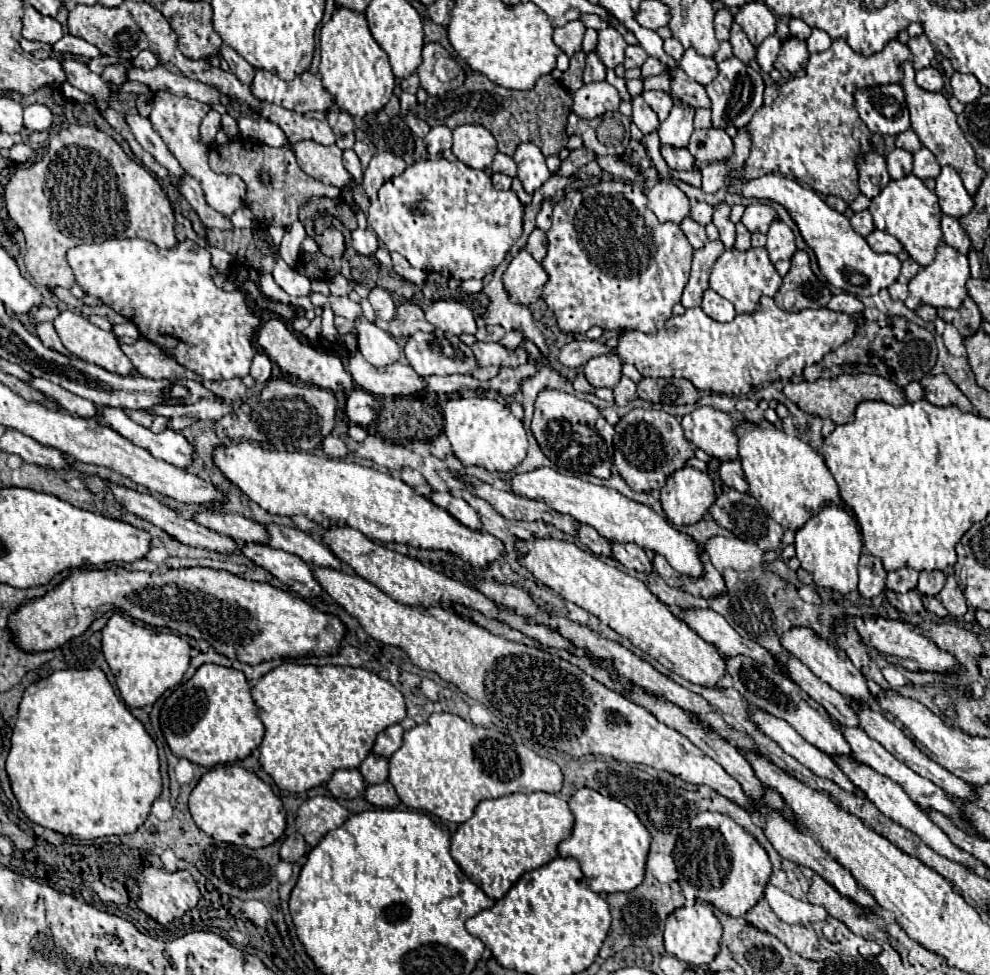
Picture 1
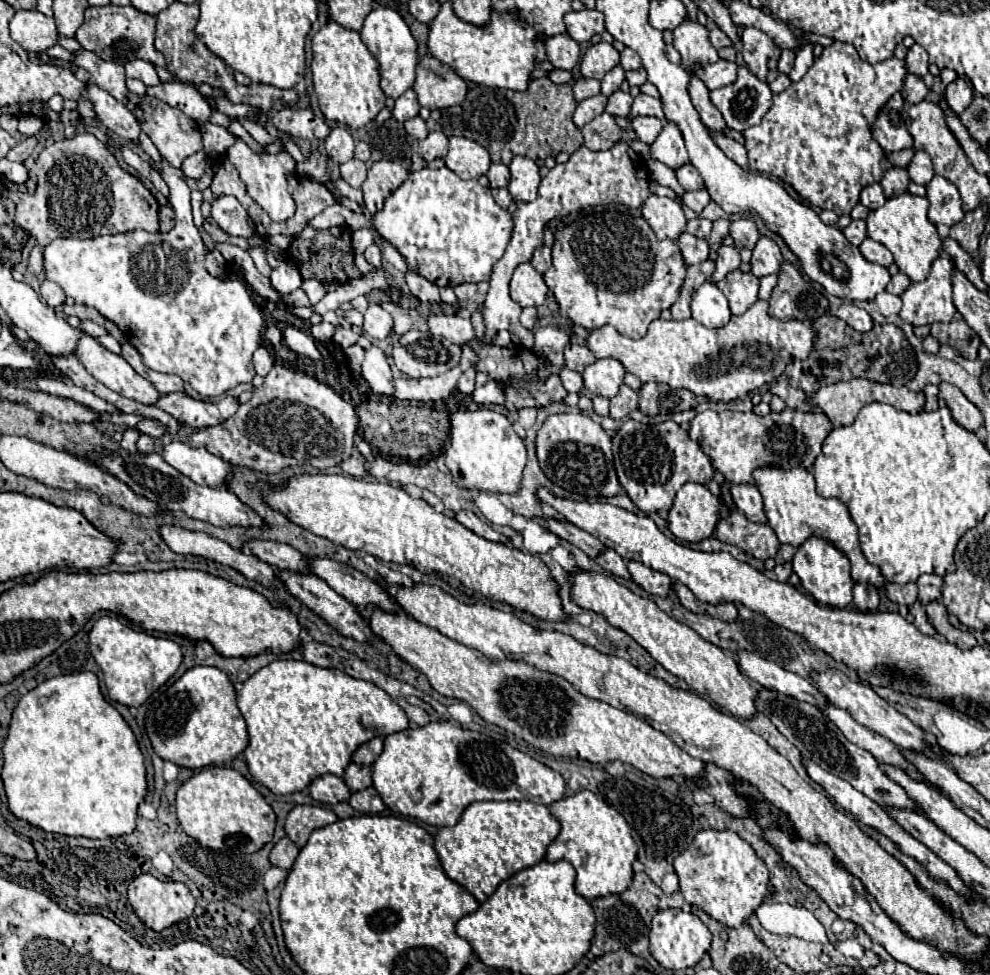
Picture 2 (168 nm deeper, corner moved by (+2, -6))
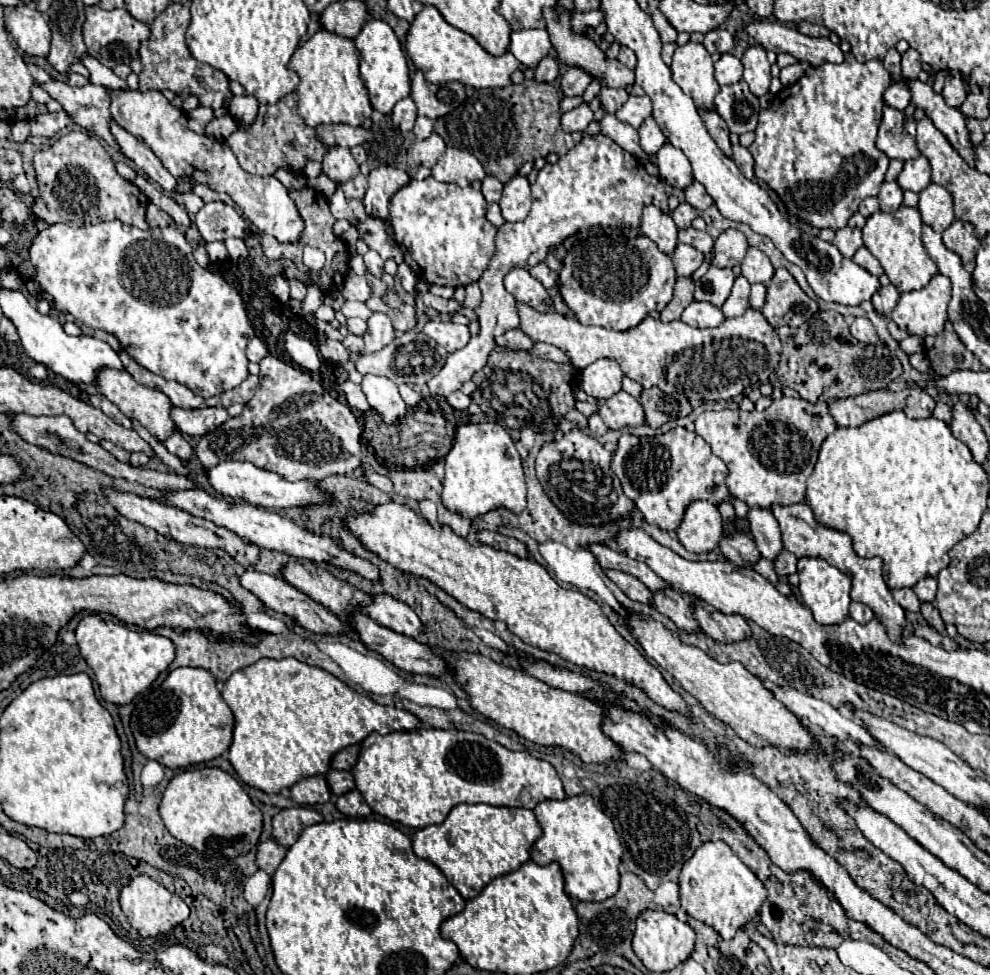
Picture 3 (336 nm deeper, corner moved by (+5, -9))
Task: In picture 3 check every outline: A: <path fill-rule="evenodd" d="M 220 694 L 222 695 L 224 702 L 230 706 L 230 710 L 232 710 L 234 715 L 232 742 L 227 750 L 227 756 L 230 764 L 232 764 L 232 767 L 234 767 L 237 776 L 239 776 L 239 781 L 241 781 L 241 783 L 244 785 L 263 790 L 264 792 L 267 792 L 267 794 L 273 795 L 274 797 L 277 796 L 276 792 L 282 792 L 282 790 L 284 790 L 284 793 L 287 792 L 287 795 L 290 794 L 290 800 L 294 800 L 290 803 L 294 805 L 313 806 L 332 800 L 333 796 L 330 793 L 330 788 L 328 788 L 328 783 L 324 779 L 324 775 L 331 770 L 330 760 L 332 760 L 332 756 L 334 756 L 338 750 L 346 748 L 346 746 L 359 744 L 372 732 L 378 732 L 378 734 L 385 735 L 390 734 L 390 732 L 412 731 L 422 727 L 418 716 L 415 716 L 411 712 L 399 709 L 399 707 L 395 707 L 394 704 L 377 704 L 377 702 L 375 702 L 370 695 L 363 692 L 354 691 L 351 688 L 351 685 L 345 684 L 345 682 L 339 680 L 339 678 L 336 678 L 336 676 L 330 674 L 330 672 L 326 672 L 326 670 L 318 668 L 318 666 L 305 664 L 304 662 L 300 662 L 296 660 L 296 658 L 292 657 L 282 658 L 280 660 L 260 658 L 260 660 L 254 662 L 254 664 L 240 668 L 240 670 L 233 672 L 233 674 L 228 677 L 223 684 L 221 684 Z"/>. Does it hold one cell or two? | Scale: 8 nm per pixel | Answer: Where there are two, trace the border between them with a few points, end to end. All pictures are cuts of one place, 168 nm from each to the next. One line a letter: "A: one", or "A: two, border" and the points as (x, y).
A: two, border (323, 775), (302, 777), (287, 792)

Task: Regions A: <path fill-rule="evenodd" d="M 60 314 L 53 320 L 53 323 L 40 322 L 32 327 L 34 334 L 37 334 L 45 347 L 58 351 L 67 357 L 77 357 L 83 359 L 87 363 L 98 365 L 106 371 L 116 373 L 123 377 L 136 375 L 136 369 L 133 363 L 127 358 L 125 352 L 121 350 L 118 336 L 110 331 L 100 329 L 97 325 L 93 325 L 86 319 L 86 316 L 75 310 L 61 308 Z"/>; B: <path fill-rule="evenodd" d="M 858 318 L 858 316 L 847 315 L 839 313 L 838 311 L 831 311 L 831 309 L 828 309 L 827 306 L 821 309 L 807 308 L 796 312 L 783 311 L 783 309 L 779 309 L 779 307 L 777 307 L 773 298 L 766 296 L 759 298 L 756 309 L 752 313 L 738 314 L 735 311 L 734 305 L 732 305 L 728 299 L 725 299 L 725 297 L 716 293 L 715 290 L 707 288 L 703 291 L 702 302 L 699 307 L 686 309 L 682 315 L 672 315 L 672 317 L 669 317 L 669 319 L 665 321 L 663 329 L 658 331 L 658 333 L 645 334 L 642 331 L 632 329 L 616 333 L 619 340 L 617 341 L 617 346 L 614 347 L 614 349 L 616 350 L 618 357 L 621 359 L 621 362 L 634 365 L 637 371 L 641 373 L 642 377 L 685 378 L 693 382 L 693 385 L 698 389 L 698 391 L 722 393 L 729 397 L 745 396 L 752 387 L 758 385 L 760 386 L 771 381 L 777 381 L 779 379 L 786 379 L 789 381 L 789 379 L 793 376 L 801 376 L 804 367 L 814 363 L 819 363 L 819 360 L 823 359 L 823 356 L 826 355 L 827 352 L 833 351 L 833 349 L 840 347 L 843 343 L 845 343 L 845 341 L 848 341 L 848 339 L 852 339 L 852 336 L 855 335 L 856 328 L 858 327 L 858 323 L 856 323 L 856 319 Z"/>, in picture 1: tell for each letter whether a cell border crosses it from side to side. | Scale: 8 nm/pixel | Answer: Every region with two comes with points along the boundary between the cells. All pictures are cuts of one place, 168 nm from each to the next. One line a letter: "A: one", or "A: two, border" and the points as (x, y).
A: two, border (53, 323), (54, 330), (62, 344), (73, 355)
B: two, border (700, 305), (700, 308), (714, 320), (729, 321), (738, 314)

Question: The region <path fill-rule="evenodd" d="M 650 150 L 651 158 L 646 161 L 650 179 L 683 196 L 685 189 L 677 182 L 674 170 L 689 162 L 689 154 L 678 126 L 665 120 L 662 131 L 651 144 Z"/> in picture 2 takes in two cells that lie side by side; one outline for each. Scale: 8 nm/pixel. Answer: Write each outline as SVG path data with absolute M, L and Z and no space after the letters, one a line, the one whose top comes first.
M665 120L656 140L650 146L650 159L659 161L675 170L689 162L689 154L680 129L672 121Z
M649 159L646 161L647 172L651 180L657 181L662 186L670 187L677 195L683 196L685 189L681 188L681 184L677 182L676 174L673 169L667 167L660 163L659 161L654 161L654 159Z

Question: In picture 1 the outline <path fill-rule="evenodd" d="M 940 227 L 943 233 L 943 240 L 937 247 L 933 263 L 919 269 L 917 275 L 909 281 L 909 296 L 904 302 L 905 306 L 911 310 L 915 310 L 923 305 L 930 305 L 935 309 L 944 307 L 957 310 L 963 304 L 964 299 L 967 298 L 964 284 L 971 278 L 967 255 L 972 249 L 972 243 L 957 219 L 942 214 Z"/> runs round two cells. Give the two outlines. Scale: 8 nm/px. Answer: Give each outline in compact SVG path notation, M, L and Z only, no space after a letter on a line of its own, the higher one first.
M942 214L940 227L943 233L942 242L947 243L949 247L953 247L962 255L967 256L972 249L972 243L967 234L965 234L963 227L959 225L959 221Z
M939 243L933 263L919 269L917 275L909 281L909 296L904 301L905 306L911 310L915 310L923 305L930 305L935 309L939 309L939 307L954 310L959 309L964 299L967 298L967 291L964 284L971 278L967 258L967 256L959 253L957 249L949 247L947 243Z

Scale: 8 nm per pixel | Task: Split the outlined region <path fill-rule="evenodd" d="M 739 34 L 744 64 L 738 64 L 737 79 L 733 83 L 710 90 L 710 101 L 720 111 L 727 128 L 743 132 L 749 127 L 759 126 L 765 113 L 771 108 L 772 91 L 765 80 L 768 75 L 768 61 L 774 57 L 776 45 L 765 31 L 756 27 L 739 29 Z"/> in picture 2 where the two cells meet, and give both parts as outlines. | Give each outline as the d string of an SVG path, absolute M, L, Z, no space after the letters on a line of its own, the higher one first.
M756 27L739 29L739 34L745 66L761 81L765 81L768 75L768 61L774 57L776 48L773 39Z
M738 64L737 79L729 85L710 90L710 101L720 111L726 127L743 132L752 126L759 126L772 104L772 91L766 81L761 81L749 71L745 64Z

